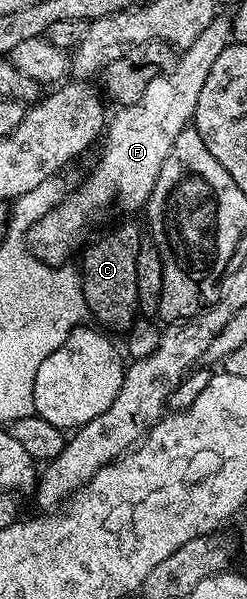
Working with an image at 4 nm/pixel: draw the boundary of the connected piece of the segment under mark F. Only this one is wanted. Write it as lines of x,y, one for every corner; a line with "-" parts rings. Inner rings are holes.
215,16
194,43
181,51
173,70
156,76
136,104
121,107
119,114
109,119
101,143
102,159
95,164
94,171
86,182
79,184
78,190
71,189
60,205
53,206
29,232
30,251
41,262
53,267
69,263
70,257
74,253
75,257
87,245
89,222
113,202
122,210
141,211
145,207
152,188
156,188
156,176
160,176
160,168
164,168
164,160
168,160
168,152
176,144
176,136
191,125
208,71
216,64
216,56
231,42
230,18

